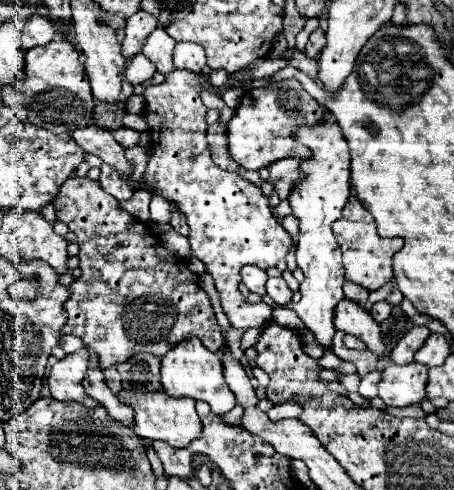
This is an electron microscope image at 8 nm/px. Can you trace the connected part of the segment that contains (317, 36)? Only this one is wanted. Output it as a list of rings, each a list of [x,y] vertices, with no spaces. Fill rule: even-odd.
[[[316,28],[310,34],[310,40],[308,40],[306,48],[304,48],[304,54],[308,58],[318,58],[318,52],[324,48],[324,44],[326,44],[326,32],[322,28]]]

